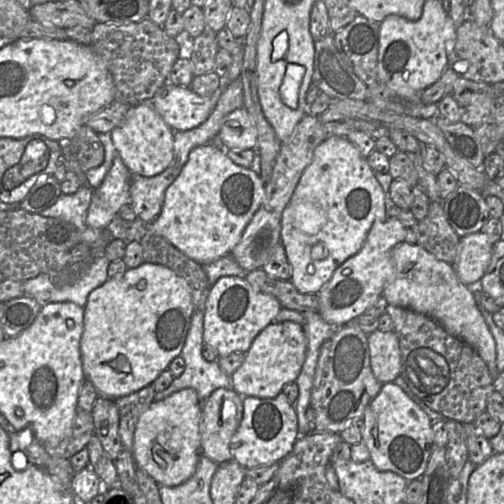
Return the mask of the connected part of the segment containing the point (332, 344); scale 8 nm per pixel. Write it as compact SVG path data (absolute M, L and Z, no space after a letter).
M342 326L324 342L315 370L310 406L315 411L314 432L339 433L355 419L363 417L365 408L382 387L371 369L368 334Z

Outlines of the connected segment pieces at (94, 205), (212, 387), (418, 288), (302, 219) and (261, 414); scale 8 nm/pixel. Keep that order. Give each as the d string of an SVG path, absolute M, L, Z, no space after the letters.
M117 155L101 185L94 189L87 214L87 227L105 229L120 208L131 204L129 169Z
M194 311L190 327L180 356L185 361L185 370L171 385L154 395L154 401L161 401L175 392L192 388L197 392L199 401L203 403L219 388L233 390L230 377L221 369L217 361L207 361L202 355L203 313Z
M401 242L393 249L393 272L382 295L390 305L412 309L437 321L448 333L471 345L494 378L499 374L495 339L477 307L474 291L460 282L452 264L437 259L417 243Z
M329 135L316 147L312 162L303 172L289 203L282 213L280 242L285 248L286 256L292 269L290 279L291 283L302 294L317 295L322 287L331 279L336 268L361 249L372 225L377 220L384 220L386 216L387 209L385 193L380 183L375 178L374 171L368 165L366 159L361 156L359 150L348 141L346 137Z
M284 393L272 399L248 396L243 398L243 416L231 439L230 451L233 460L246 469L280 464L292 452L298 438L297 413Z

